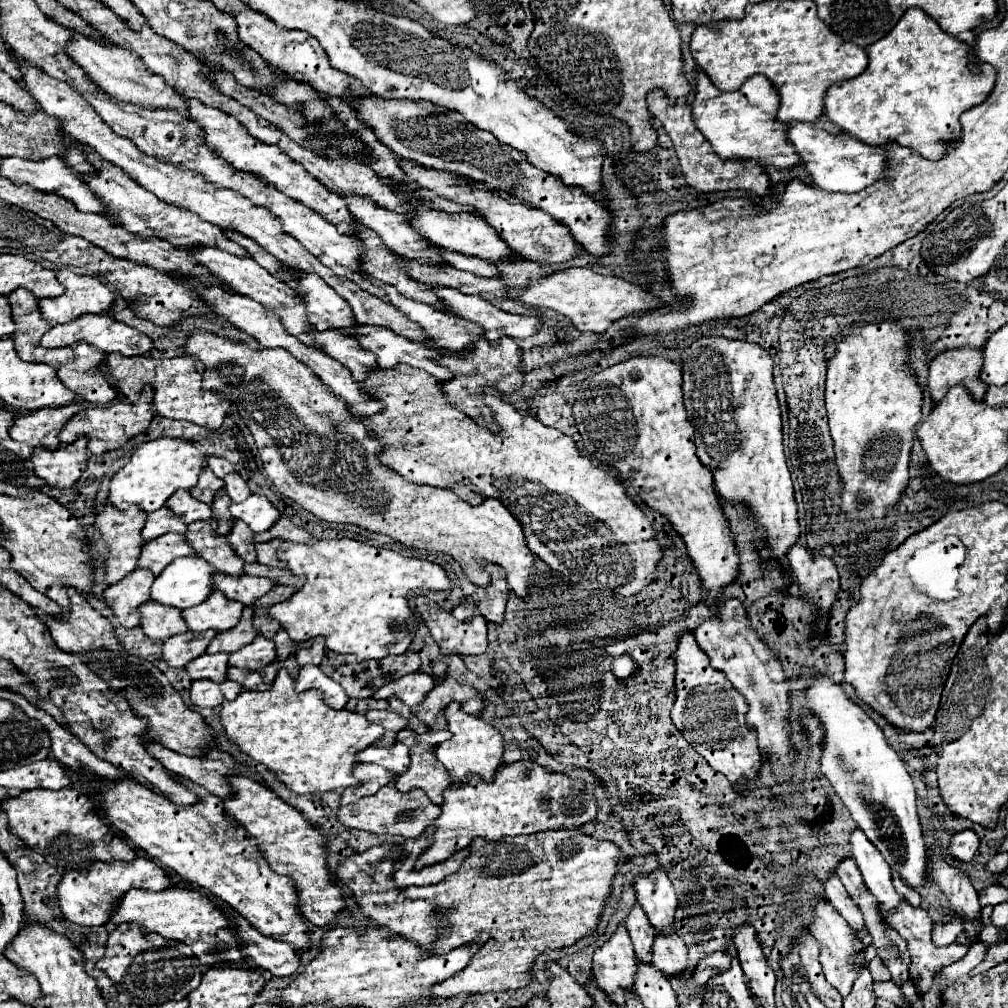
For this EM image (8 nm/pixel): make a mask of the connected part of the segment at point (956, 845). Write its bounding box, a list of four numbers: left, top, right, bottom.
[949,831,979,861]

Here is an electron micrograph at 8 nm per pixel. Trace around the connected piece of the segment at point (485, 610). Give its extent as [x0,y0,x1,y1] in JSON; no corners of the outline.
[477,565,509,623]

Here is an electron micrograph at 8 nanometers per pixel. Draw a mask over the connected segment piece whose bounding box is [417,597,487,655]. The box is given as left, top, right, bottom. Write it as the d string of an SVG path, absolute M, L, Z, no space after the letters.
M427 597L417 599L417 609L423 613L423 621L443 655L481 655L487 649L487 627L485 627L487 621L479 613L475 613L471 621L461 623L451 613L443 611L437 603L429 601Z

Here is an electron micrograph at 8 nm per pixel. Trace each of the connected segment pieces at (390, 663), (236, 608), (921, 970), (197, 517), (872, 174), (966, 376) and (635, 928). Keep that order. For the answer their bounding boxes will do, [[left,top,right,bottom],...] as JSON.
[[321,651,421,699],[183,591,245,631],[881,901,969,995],[167,489,213,523],[789,119,889,193],[929,349,987,403],[625,905,655,963]]

